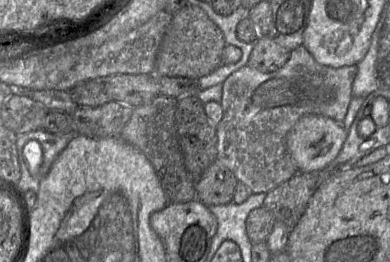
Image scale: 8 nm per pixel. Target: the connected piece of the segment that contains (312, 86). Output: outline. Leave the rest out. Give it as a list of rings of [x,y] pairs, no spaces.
[[[302,45],[291,50],[286,64],[274,72],[261,72],[249,65],[223,82],[223,116],[216,127],[217,160],[252,193],[268,193],[289,180],[298,168],[286,145],[287,134],[304,115],[329,117],[343,125],[351,98],[357,65],[339,68],[319,64]]]

